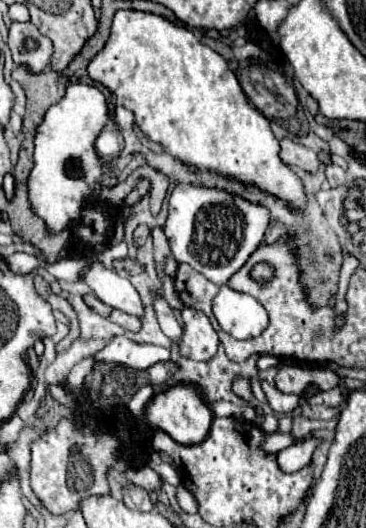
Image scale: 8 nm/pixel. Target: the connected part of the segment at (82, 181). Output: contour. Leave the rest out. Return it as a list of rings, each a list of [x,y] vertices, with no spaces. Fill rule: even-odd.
[[[73,83],[67,87],[65,97],[47,111],[35,137],[35,167],[29,175],[29,199],[33,209],[51,231],[59,233],[69,227],[85,255],[101,255],[107,249],[107,237],[111,233],[111,215],[107,209],[97,201],[87,203],[95,183],[117,183],[115,177],[109,177],[109,167],[103,165],[93,147],[107,119],[109,107],[103,91],[95,85]],[[69,161],[79,165],[79,175],[67,171]]]

